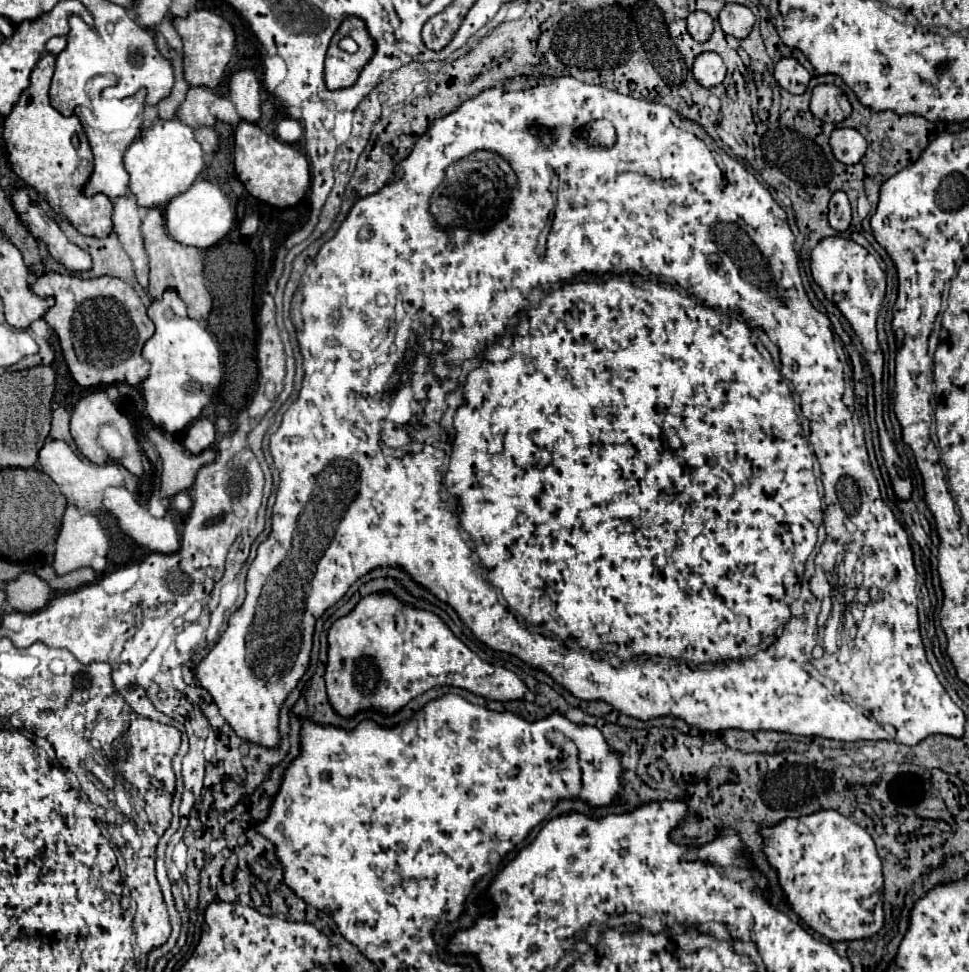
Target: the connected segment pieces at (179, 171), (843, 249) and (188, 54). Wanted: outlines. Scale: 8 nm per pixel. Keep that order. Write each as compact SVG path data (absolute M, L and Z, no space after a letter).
M154 119L152 123L144 123L142 135L128 147L124 155L124 167L130 175L130 191L136 195L140 207L156 207L166 205L174 195L180 195L186 191L198 177L198 173L204 169L204 153L200 143L194 139L194 129L184 125L178 119Z
M826 237L826 239L822 239L822 241L812 249L812 253L810 253L810 271L812 271L814 281L822 287L826 299L836 301L836 305L840 305L842 315L848 319L848 323L852 325L854 333L858 335L862 347L864 347L866 353L868 353L868 355L866 355L868 367L870 367L870 371L872 371L872 375L874 375L874 379L876 379L876 391L880 391L880 397L875 397L875 401L878 403L878 407L875 407L875 409L882 409L882 421L884 421L882 403L884 356L882 351L880 351L878 339L876 339L876 317L878 317L878 309L880 309L880 303L882 303L882 299L884 299L884 291L886 291L886 275L884 275L884 271L880 269L878 261L876 261L862 245L858 245L858 243L850 241L850 239L844 239L844 237Z
M208 9L190 11L186 17L176 17L174 27L184 43L184 79L196 87L216 87L224 75L224 69L234 53L234 31L230 23Z

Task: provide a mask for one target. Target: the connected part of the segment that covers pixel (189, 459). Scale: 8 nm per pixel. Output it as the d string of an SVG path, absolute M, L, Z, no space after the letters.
M152 429L148 435L162 459L162 497L174 497L192 487L198 467L202 467L202 463L212 463L216 457L214 449L192 455L178 439L166 437L160 429Z

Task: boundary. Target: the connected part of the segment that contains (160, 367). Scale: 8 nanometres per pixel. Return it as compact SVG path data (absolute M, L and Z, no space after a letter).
M166 289L162 299L154 299L148 307L148 317L154 321L156 331L154 335L144 343L142 355L150 361L150 373L142 381L142 395L146 401L146 411L150 419L166 433L178 433L184 431L202 411L202 407L210 401L210 395L206 393L208 387L218 387L223 378L221 350L213 337L212 333L206 328L205 324L190 319L186 313L184 301L178 297L176 291Z

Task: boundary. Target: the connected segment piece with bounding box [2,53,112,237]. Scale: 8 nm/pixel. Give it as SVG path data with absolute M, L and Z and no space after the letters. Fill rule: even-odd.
M52 53L42 55L32 71L30 87L24 93L26 99L18 99L10 115L4 117L2 141L8 153L8 163L28 187L40 193L48 201L48 205L58 215L66 217L82 235L106 237L112 231L112 201L106 195L82 195L82 187L94 169L94 159L84 129L76 115L58 115L48 101L50 79L54 75L54 59L56 57ZM76 135L78 147L74 147L72 143L72 137Z

